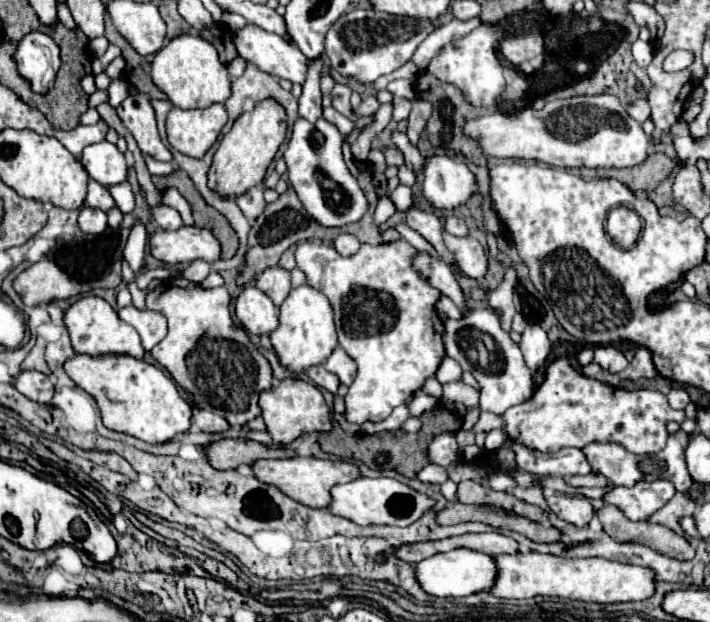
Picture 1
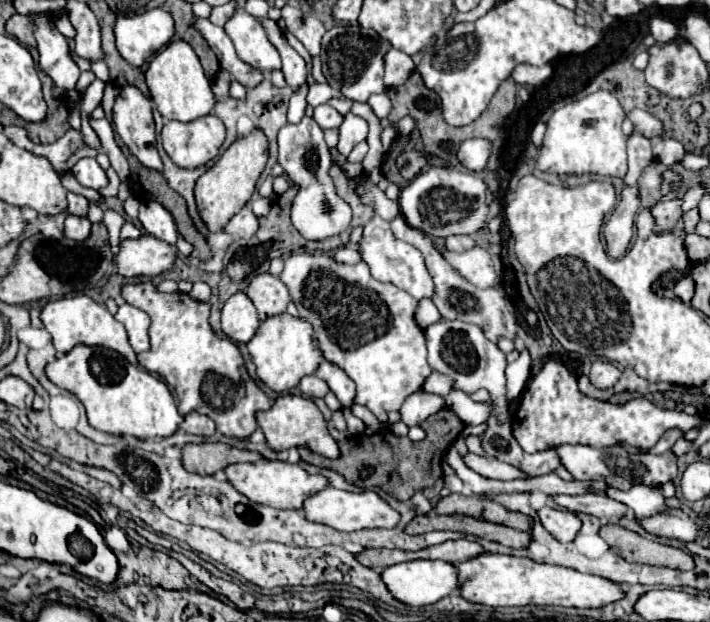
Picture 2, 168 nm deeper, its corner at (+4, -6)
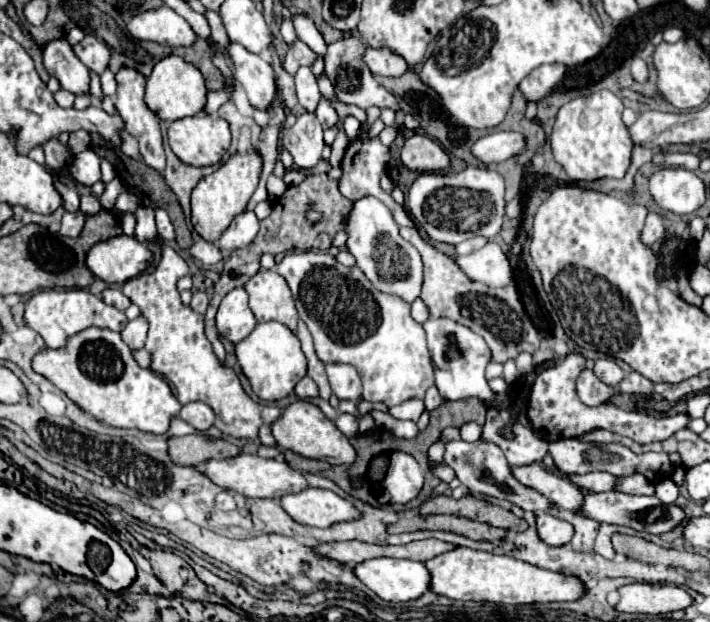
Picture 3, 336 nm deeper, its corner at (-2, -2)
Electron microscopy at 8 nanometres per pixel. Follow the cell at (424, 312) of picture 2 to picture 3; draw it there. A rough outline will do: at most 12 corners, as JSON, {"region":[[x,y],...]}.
{"region":[[418,298],[412,302],[412,318],[424,324],[430,318],[426,304]]}

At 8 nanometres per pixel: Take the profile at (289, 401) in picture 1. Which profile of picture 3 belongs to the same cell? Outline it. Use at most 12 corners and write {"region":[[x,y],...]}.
{"region":[[296,400],[272,424],[278,448],[352,464],[348,438],[316,404]]}

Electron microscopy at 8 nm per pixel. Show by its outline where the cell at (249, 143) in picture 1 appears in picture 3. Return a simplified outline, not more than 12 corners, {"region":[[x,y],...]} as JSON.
{"region":[[256,150],[232,154],[192,192],[192,224],[216,242],[260,180]]}

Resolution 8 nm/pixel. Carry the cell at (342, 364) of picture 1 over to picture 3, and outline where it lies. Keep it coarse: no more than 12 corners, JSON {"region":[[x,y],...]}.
{"region":[[326,364],[340,400],[362,396],[360,374],[350,364]]}

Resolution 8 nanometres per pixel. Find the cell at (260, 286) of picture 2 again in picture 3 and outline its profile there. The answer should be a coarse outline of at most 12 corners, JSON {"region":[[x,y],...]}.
{"region":[[260,270],[244,286],[258,322],[296,330],[298,312],[288,282]]}

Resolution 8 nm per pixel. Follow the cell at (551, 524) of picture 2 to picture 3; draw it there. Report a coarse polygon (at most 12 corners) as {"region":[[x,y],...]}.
{"region":[[536,512],[538,534],[550,546],[568,544],[574,526],[550,512]]}

